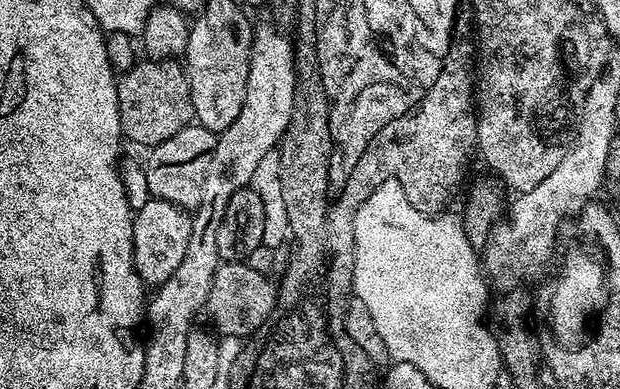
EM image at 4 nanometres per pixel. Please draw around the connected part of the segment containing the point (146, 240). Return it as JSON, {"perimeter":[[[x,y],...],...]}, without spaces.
{"perimeter":[[[150,198],[145,206],[135,212],[133,217],[133,261],[142,284],[156,286],[167,282],[167,278],[171,278],[171,274],[175,274],[179,262],[183,262],[183,254],[187,254],[187,242],[191,242],[192,225],[193,217],[186,209],[166,200]]]}

